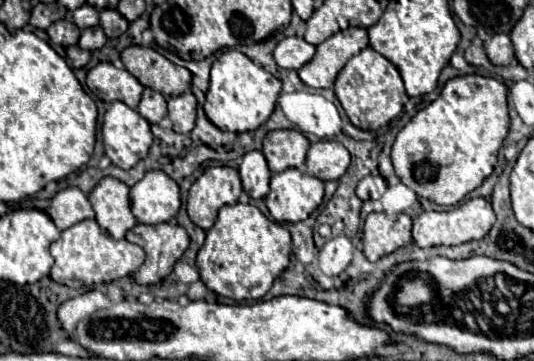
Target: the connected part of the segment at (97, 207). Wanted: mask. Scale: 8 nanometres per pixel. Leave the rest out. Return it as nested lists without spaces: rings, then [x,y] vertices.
[[[104,177],[88,195],[96,221],[114,239],[124,239],[124,235],[136,225],[136,217],[130,211],[130,189],[114,177]]]

